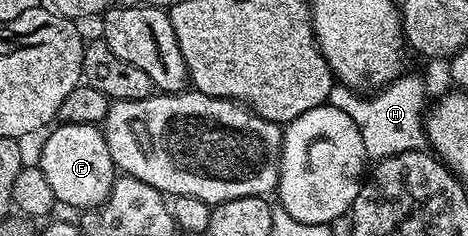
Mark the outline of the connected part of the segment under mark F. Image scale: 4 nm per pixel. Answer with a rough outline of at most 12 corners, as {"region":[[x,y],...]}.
{"region":[[96,124],[46,132],[37,166],[56,200],[96,207],[117,168]]}

